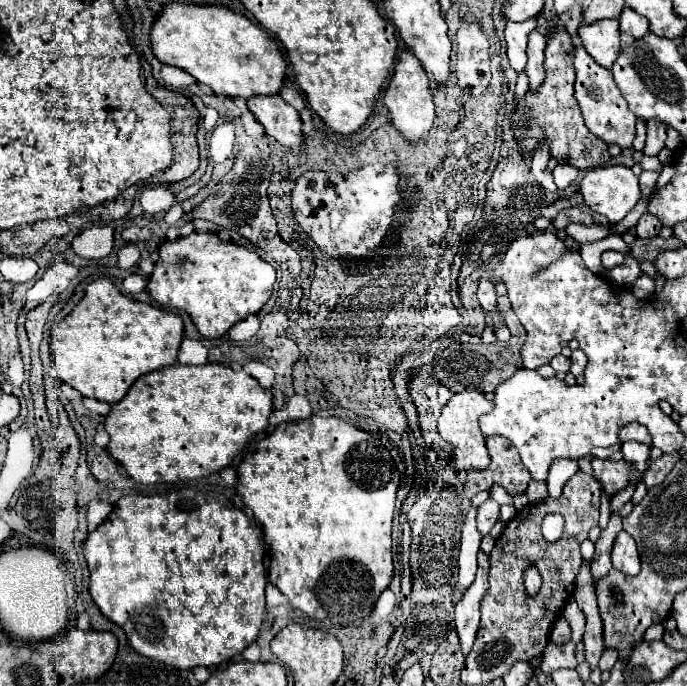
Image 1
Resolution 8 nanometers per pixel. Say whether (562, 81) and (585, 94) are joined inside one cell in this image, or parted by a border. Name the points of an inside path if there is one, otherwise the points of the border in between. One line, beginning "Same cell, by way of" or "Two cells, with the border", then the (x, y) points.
Two cells, with the border (575, 71), (574, 96), (583, 114), (585, 125), (595, 135)

